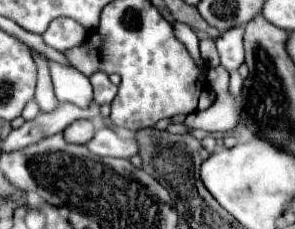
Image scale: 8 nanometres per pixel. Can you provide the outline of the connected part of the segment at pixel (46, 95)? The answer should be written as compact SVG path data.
M33 51L33 59L39 67L39 77L37 77L37 91L35 91L35 99L41 107L41 111L49 113L51 109L55 109L59 105L59 101L55 99L53 95L53 85L51 85L51 77L49 77L49 69L47 69L47 61L37 53Z

